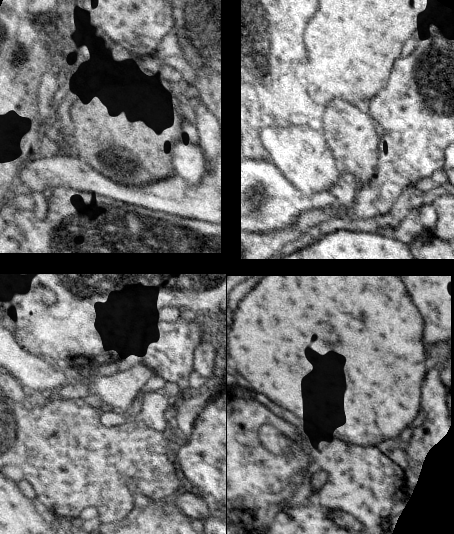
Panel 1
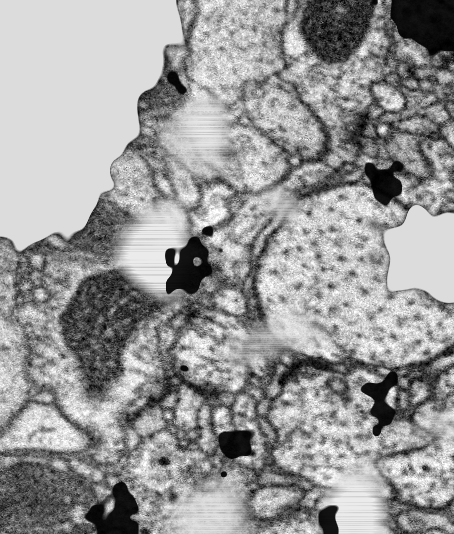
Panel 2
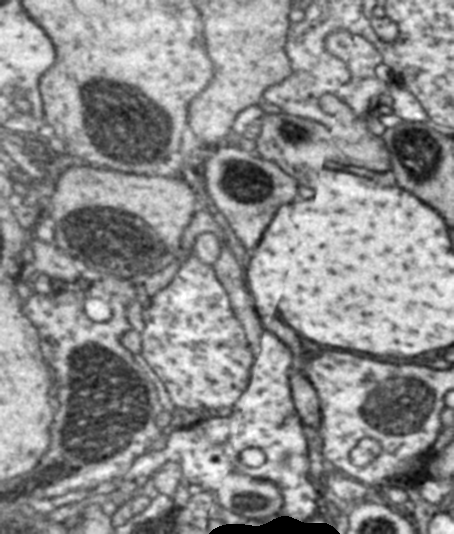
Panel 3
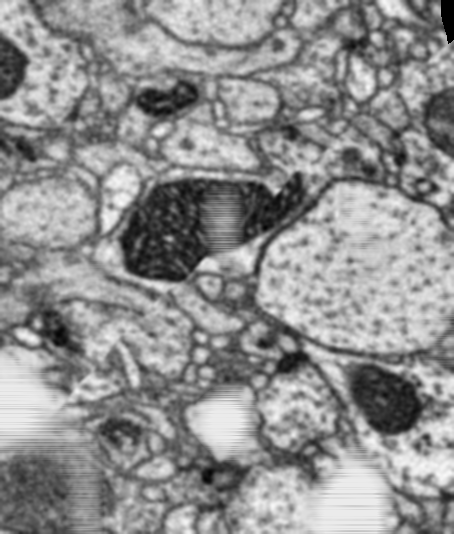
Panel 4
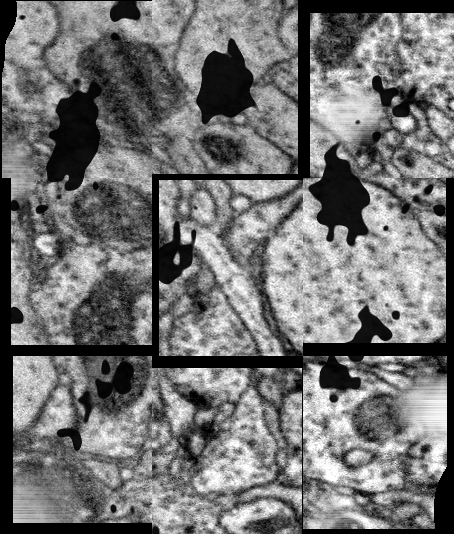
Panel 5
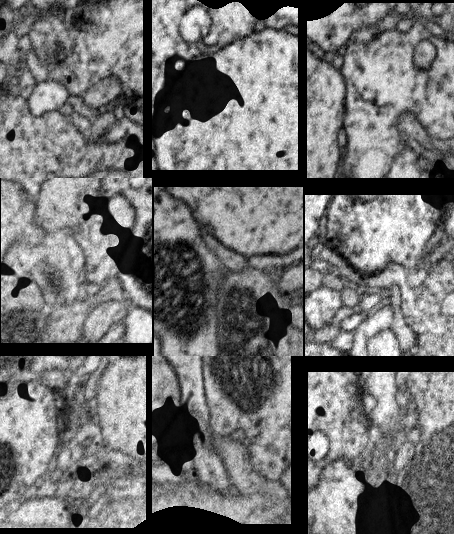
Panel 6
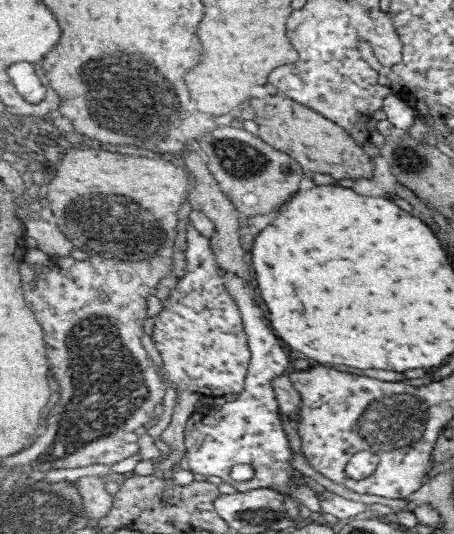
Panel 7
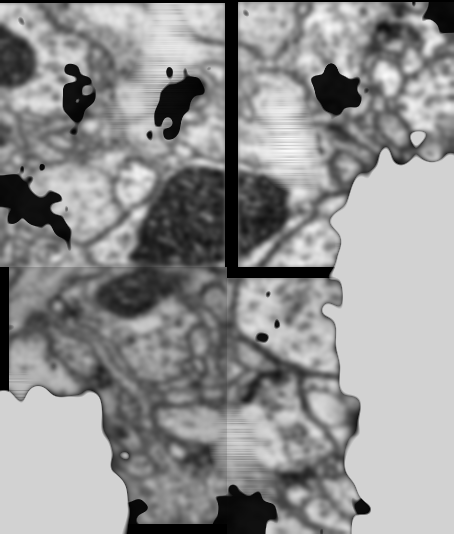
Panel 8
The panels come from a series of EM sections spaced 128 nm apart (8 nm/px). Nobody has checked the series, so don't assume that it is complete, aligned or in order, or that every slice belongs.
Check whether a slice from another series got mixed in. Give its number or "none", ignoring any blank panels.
none

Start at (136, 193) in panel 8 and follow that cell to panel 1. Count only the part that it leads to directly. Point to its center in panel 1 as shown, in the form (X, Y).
(190, 164)

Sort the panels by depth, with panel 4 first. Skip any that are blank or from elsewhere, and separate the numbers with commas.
4, 8, 6, 1, 2, 5, 7, 3

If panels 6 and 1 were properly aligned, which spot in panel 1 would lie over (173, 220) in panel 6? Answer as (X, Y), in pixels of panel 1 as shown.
(313, 225)

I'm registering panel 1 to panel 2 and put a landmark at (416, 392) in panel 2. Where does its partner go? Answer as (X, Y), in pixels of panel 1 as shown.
(342, 468)

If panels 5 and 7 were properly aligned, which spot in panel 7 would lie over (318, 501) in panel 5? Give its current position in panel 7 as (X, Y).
(326, 507)

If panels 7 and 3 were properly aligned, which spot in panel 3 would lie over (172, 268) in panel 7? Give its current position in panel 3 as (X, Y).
(168, 283)

